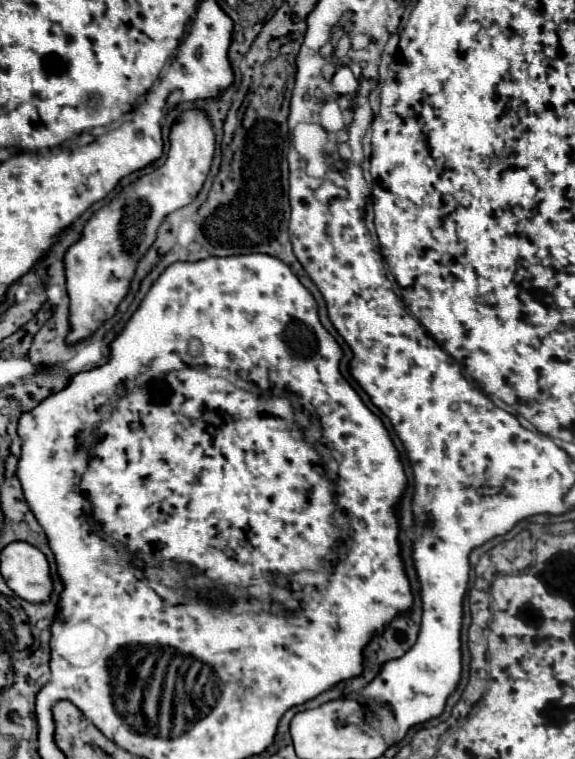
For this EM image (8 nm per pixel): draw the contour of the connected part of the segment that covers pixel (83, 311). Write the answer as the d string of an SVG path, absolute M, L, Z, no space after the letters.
M193 109L193 111L183 113L181 119L173 125L169 139L171 139L171 149L169 149L169 157L167 157L165 165L159 167L157 171L149 173L149 175L143 175L131 187L125 187L109 205L95 211L95 215L89 219L89 223L83 229L83 237L65 255L67 293L69 293L69 299L71 299L69 333L65 337L67 345L73 345L81 339L87 339L107 319L111 319L115 315L119 303L129 293L131 279L135 275L135 267L137 267L139 259L147 253L147 249L155 243L157 229L163 223L163 219L169 213L189 205L197 197L197 193L201 191L201 187L203 187L203 183L209 175L213 153L215 153L215 141L213 141L213 129L209 129L209 119L205 117L203 111Z

